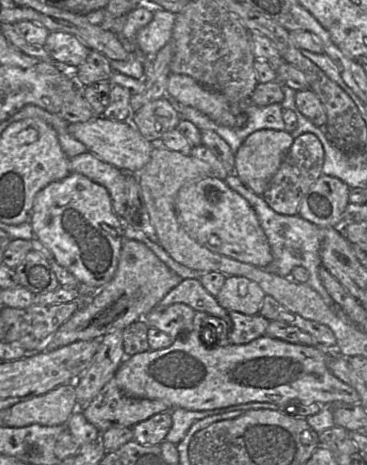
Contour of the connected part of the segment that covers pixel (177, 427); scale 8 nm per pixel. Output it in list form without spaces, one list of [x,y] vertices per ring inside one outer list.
[[[237,404],[204,411],[194,411],[180,407],[173,408],[171,410],[172,427],[165,440],[177,445],[184,438],[192,424],[196,421],[206,417],[225,414],[237,410],[246,411],[246,404]]]

